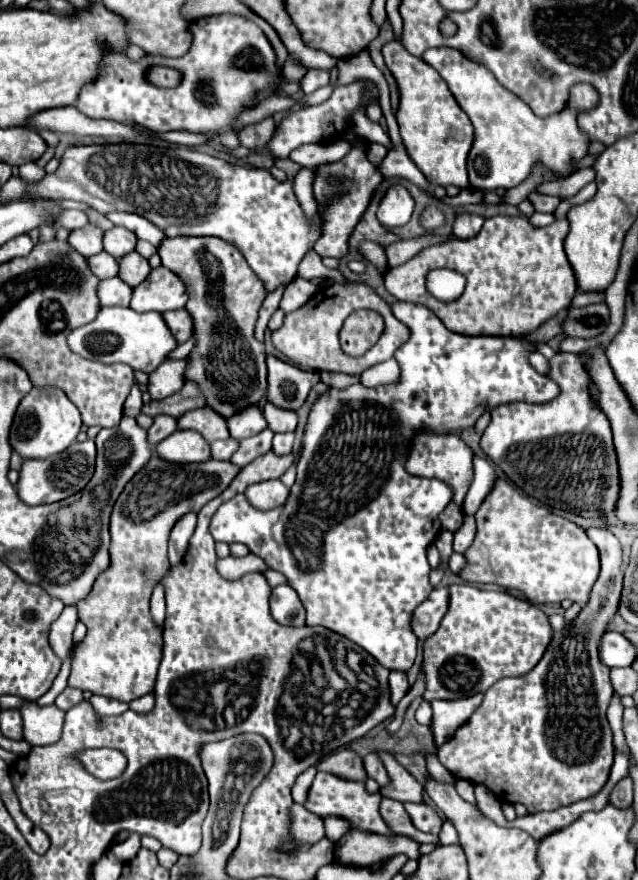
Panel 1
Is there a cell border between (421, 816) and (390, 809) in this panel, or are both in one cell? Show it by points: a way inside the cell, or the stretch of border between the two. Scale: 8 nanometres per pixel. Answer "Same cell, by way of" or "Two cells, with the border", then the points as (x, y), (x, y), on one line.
Two cells, with the border (403, 802), (405, 811), (407, 811), (410, 820), (413, 822), (413, 825), (417, 829), (419, 829), (419, 831), (422, 831), (426, 834), (438, 835)

